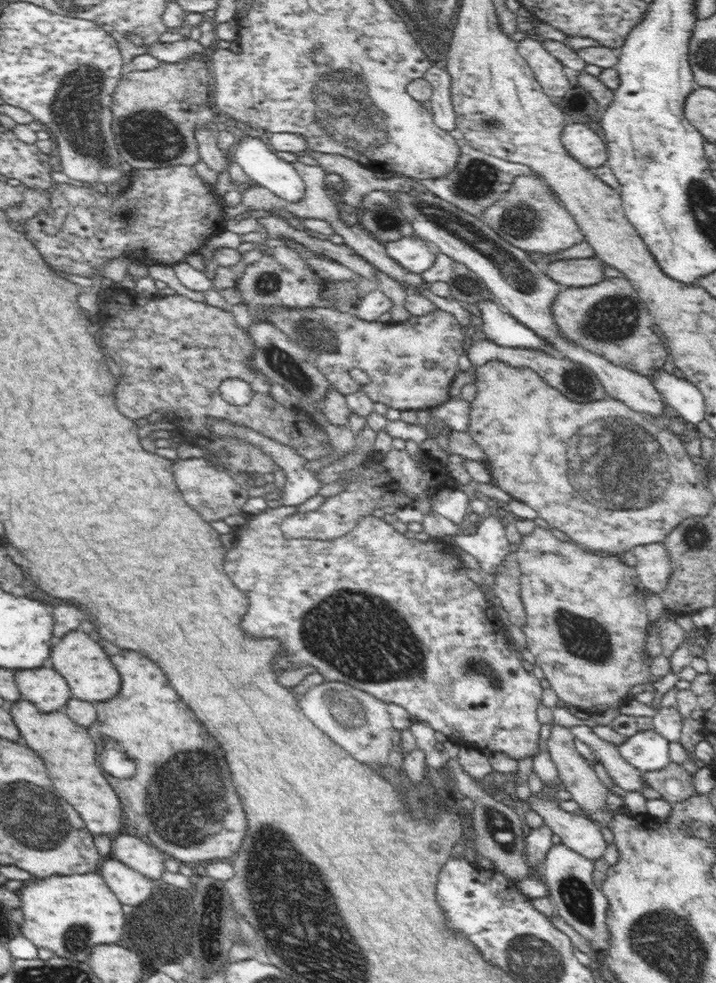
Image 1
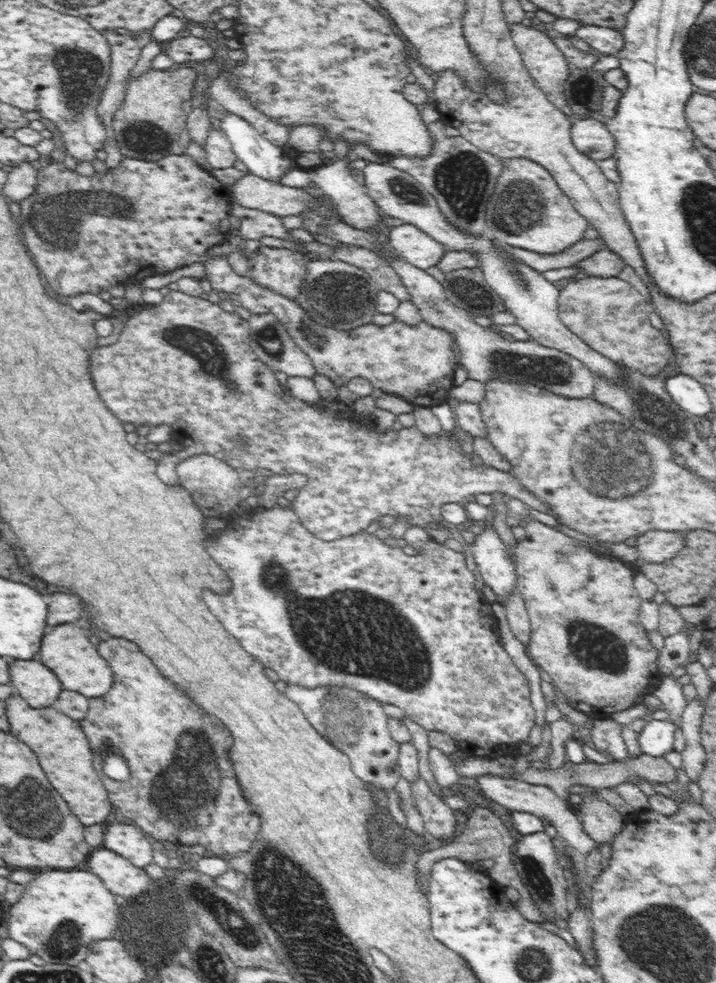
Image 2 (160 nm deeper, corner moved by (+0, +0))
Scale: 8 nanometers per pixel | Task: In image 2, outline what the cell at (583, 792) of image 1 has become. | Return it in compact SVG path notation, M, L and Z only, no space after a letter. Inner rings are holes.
M591 792L582 794L582 802L577 807L577 812L586 833L598 845L612 845L614 838L624 829L625 817L595 795L596 793Z

